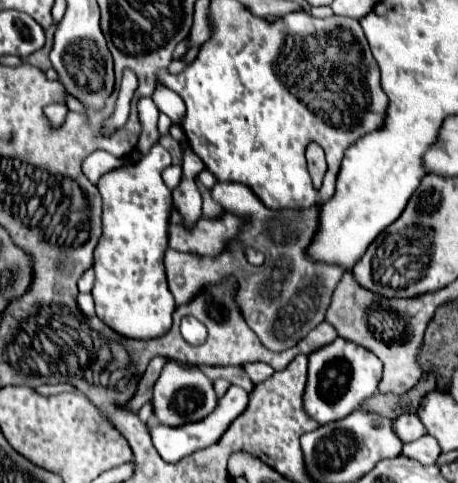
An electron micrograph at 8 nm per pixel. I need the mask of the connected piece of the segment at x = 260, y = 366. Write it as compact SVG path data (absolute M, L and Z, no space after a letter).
M255 361L255 363L247 363L247 365L243 365L243 369L247 371L247 375L249 375L249 379L257 385L257 383L263 383L265 379L269 379L273 373L275 373L275 369L271 367L271 365L267 365L267 363L263 363L263 361Z

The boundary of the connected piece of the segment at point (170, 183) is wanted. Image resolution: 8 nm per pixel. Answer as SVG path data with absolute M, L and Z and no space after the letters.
M169 165L165 171L163 171L163 181L169 189L175 189L179 183L181 183L181 177L183 177L183 169L181 165Z

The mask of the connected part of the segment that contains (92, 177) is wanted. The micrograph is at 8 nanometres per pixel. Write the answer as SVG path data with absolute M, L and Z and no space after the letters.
M99 149L99 151L91 153L91 155L83 161L83 173L87 175L87 179L89 179L91 183L99 183L99 179L101 179L103 173L107 173L107 171L111 171L111 169L115 169L115 167L121 167L121 165L123 165L121 159L117 159L117 157L113 157L111 153Z

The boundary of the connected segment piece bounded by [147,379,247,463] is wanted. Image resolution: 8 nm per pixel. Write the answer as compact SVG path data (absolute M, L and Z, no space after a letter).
M223 379L215 381L217 397L221 397L221 395L225 395L225 397L219 401L215 411L211 415L207 415L207 419L201 419L199 423L187 423L187 425L181 425L181 427L167 427L167 425L161 425L161 423L147 425L151 439L153 439L153 445L165 461L175 463L175 461L179 461L179 459L183 459L183 457L187 457L187 455L191 455L191 453L195 453L203 447L209 447L209 445L213 445L215 441L221 439L221 435L227 431L229 423L239 415L239 411L243 411L247 407L247 391L237 387L237 385L231 385L229 389L227 387L229 387L229 383L225 383Z

